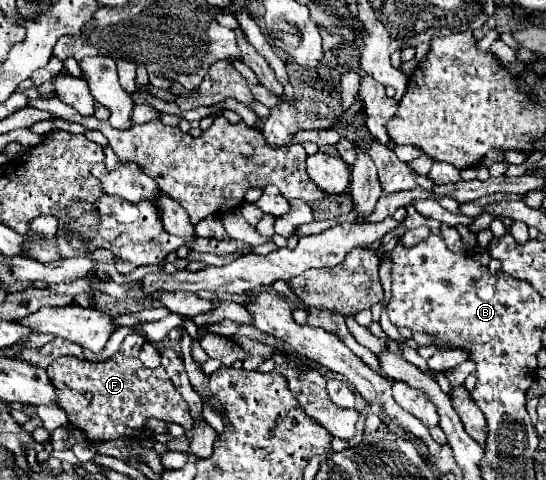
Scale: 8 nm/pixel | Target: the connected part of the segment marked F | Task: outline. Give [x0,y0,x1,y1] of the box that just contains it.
[45,353,193,443]

